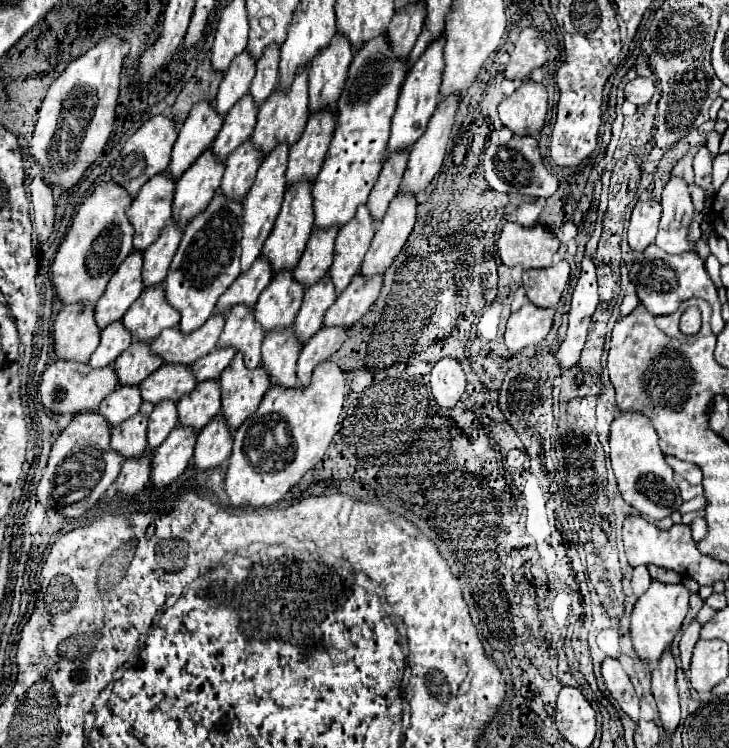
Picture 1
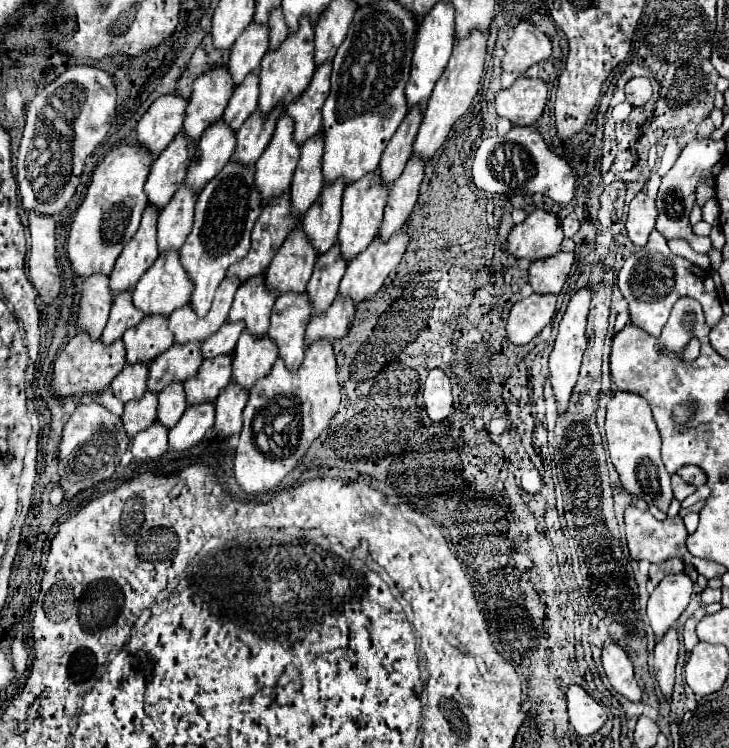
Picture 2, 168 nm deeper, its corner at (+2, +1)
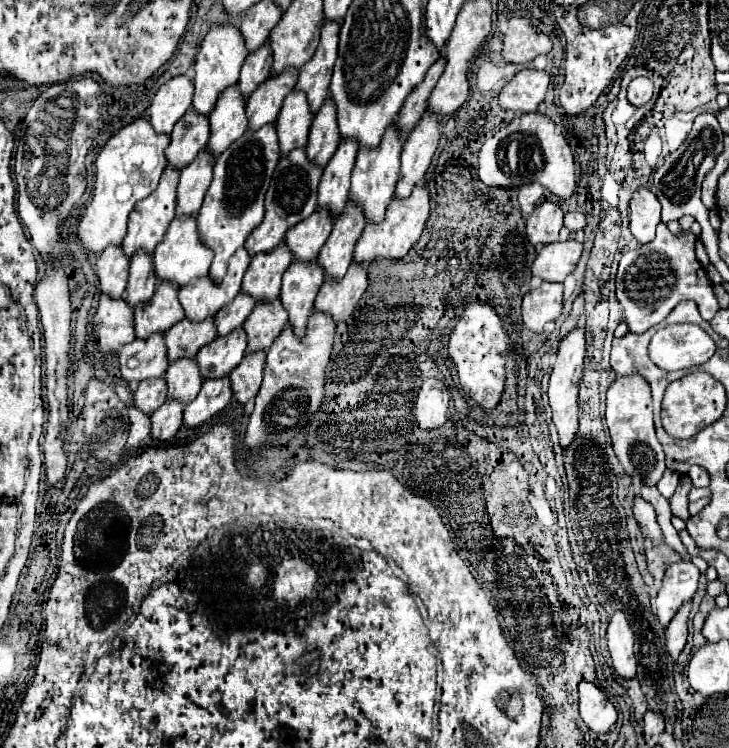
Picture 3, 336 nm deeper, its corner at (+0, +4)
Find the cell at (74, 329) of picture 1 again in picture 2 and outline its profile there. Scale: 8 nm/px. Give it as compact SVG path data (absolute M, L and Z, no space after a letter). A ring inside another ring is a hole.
M90 275L82 283L80 303L76 311L76 333L88 333L90 339L100 339L112 307L112 293L106 275Z

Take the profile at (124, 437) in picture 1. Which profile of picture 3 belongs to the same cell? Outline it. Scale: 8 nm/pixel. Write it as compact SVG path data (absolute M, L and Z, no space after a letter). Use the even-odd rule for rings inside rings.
M150 378L142 380L138 390L134 392L134 406L144 414L152 414L160 408L168 398L168 386L164 378Z

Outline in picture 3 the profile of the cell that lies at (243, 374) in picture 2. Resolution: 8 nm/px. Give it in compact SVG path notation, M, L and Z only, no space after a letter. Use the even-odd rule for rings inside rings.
M274 300L274 304L256 304L254 312L246 318L244 324L244 330L248 334L246 352L270 348L286 322L286 310L282 308L280 300Z

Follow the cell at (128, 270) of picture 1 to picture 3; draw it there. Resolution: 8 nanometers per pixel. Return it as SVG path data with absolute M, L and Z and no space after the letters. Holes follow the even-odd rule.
M168 164L162 172L162 180L158 184L158 188L146 198L140 200L134 210L130 212L130 220L128 220L128 234L124 238L124 252L128 256L132 256L136 250L146 250L148 254L154 252L158 240L162 240L162 236L166 234L166 228L170 226L170 222L174 220L174 200L176 200L176 186L178 186L178 176L180 170L174 168L172 164Z

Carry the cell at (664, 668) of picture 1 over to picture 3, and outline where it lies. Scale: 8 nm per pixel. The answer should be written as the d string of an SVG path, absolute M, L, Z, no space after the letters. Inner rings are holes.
M692 602L682 604L682 608L678 610L678 614L672 618L672 622L666 628L666 648L670 652L670 656L676 660L678 654L682 652L684 644L686 644L686 636L688 636L688 614L690 614L690 606Z

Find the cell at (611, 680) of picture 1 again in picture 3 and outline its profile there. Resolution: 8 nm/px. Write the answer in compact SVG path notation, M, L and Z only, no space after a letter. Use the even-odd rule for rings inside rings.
M616 610L610 616L610 624L608 624L608 650L612 654L614 670L622 680L630 680L636 676L634 642L636 636L628 616L622 610Z

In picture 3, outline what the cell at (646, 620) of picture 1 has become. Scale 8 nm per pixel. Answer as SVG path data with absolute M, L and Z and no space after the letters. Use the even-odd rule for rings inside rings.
M678 562L666 570L664 584L656 596L656 616L660 624L666 628L678 608L692 600L698 588L700 572L692 562Z

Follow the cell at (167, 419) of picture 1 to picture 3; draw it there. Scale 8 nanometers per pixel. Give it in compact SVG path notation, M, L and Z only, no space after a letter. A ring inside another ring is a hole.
M178 360L178 364L170 364L164 378L168 382L168 398L176 398L182 404L190 404L204 382L196 360Z

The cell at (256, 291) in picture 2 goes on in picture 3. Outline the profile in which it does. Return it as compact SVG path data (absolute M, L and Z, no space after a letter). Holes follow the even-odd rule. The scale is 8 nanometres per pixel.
M284 242L280 248L274 248L274 252L260 252L258 256L252 256L242 280L242 292L250 294L254 300L274 300L280 294L282 274L290 262L292 256Z

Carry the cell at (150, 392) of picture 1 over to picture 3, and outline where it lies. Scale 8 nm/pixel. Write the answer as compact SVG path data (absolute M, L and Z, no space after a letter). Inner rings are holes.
M180 320L166 332L166 346L168 346L168 360L180 360L180 358L194 358L198 350L214 340L214 320L202 320L202 324L190 324L190 320Z

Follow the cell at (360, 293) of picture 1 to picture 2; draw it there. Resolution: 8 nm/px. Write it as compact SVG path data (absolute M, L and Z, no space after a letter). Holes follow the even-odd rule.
M404 227L402 231L398 231L396 235L392 235L388 243L382 243L382 241L376 237L376 239L370 243L370 247L368 247L366 251L362 251L362 255L358 255L356 259L352 259L352 263L348 263L346 273L344 273L344 279L342 279L342 283L340 283L338 295L352 299L356 305L362 303L362 301L372 299L372 297L380 291L380 287L382 287L384 279L388 277L388 273L400 263L404 251L406 251L406 243L408 243L406 227Z

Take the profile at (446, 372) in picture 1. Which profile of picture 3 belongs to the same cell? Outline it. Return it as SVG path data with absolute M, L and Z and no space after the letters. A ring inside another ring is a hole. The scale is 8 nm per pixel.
M428 378L422 382L416 404L414 404L414 418L418 428L422 430L434 430L440 428L448 420L448 402L450 402L450 392L444 388L442 380L438 378Z

